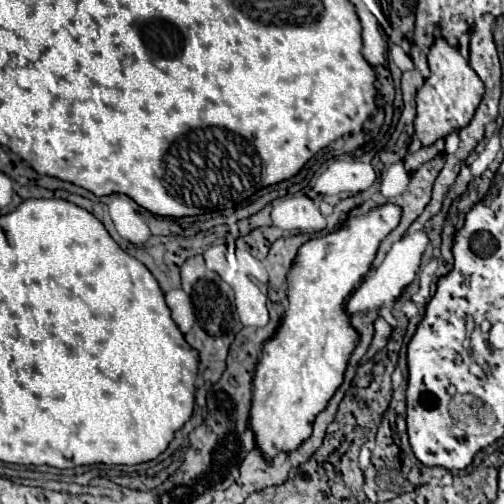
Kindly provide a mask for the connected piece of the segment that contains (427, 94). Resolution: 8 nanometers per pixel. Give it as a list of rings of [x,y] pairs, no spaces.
[[[444,38],[434,40],[434,44],[430,46],[428,66],[430,66],[432,74],[430,74],[430,78],[426,78],[424,86],[416,94],[418,114],[414,120],[416,134],[424,146],[434,144],[438,138],[448,136],[452,130],[464,128],[472,120],[472,116],[484,96],[484,82],[470,68],[468,60],[458,52],[458,48],[450,46]]]

